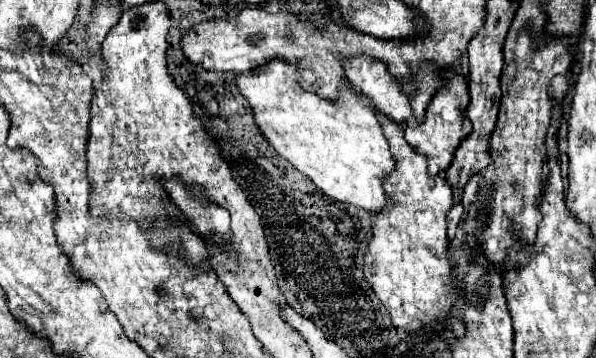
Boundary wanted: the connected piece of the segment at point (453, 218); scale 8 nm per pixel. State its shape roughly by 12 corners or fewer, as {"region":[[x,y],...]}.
{"region":[[461,203],[447,214],[447,237],[452,240],[462,219]]}

